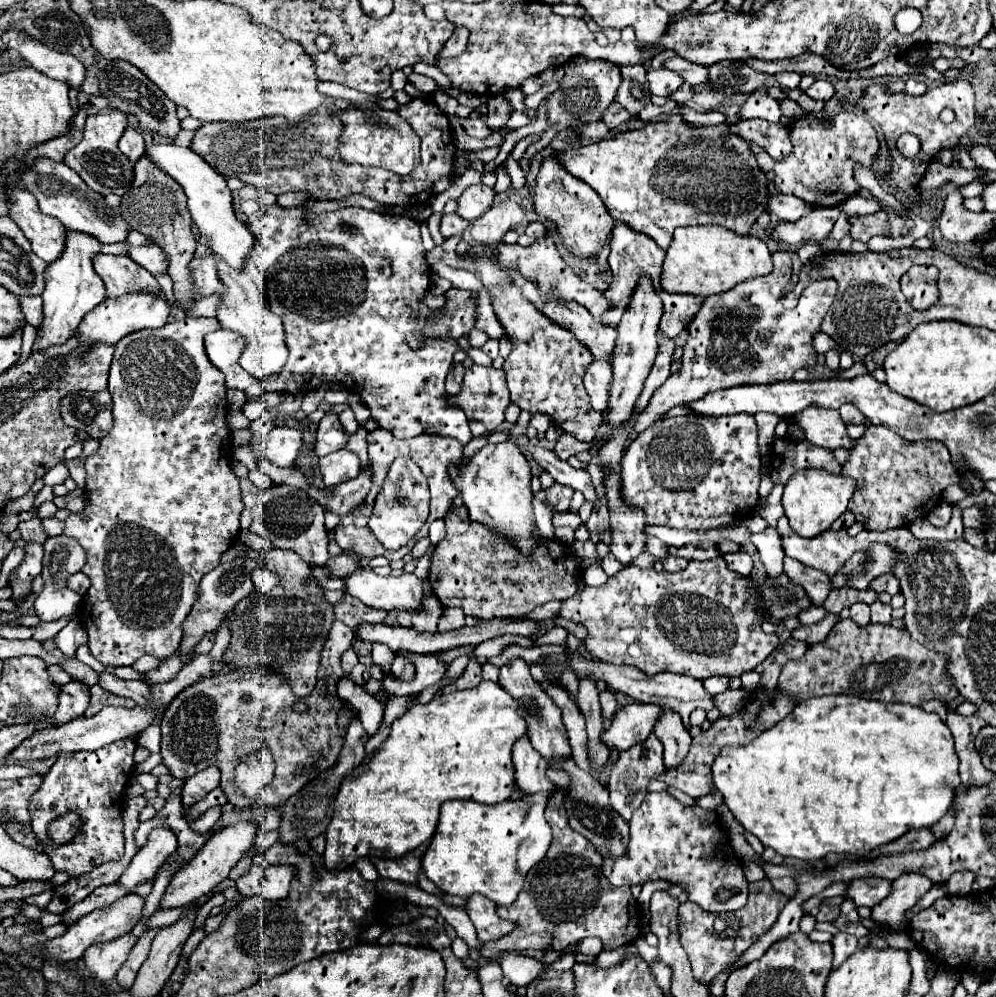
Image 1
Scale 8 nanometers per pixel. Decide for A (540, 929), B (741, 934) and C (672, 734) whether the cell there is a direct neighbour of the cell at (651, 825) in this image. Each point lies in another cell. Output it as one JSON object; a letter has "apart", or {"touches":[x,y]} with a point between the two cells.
{"A":{"touches":[608,879]},"B":{"touches":[725,912]},"C":"apart"}

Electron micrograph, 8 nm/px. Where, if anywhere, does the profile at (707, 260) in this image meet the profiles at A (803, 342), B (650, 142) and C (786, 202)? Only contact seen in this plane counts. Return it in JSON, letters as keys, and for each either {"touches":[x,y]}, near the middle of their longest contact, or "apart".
{"A":{"touches":[745,280]},"B":{"touches":[705,224]},"C":"apart"}

